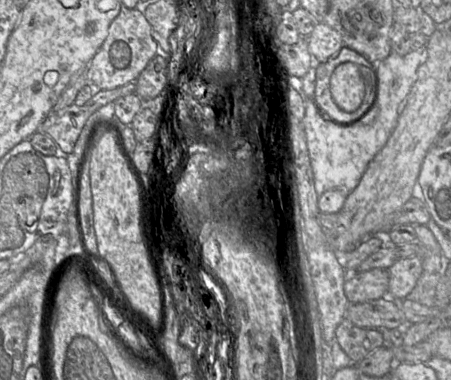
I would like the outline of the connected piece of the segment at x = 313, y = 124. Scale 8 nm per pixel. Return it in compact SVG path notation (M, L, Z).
M421 47L417 50L411 50L406 55L399 55L395 52L391 52L388 57L375 64L377 74L376 93L372 107L367 112L367 114L370 113L376 105L379 108L379 112L375 118L375 121L370 125L364 125L359 121L352 126L341 126L333 121L322 118L316 112L310 100L305 99L305 116L302 122L306 133L307 146L314 173L315 189L319 196L331 189L339 189L345 193L349 193L359 184L359 181L368 164L383 148L394 128L396 127L398 116L400 114L400 108L402 107L402 102L408 96L416 79L417 70L424 61L425 50L426 47Z

